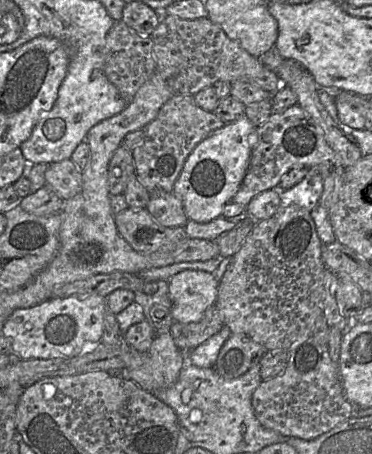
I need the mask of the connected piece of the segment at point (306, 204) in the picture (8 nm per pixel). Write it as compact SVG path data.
M307 175L289 189L279 188L281 206L296 204L310 211L319 201L323 183L324 179L320 175Z

